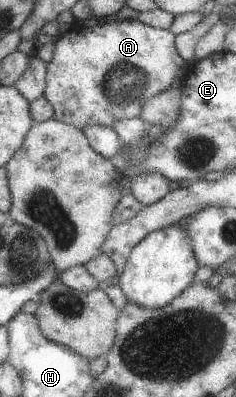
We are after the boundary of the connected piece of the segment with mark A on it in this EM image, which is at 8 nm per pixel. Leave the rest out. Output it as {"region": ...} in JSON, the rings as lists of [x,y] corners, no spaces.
{"region":[[[123,19],[118,21],[110,20],[109,22],[102,22],[100,24],[95,22],[84,24],[76,23],[69,27],[67,30],[62,32],[60,37],[58,37],[53,43],[54,49],[52,58],[46,64],[45,86],[42,97],[48,101],[52,108],[52,118],[56,121],[62,122],[63,124],[74,126],[79,130],[82,130],[89,125],[110,128],[115,121],[136,118],[145,102],[147,102],[151,97],[158,95],[161,91],[167,90],[170,87],[170,83],[174,81],[174,78],[179,75],[179,72],[182,69],[184,69],[182,66],[184,61],[180,55],[178,55],[173,44],[174,36],[175,35],[172,34],[170,30],[148,27],[134,19]]]}

